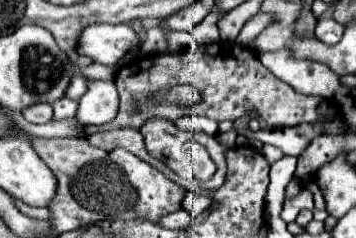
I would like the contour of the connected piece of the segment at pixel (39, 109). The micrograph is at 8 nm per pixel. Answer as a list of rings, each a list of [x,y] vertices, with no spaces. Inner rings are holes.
[[[48,103],[32,105],[26,111],[22,111],[22,115],[30,123],[50,123],[52,121],[52,105],[48,105]]]

